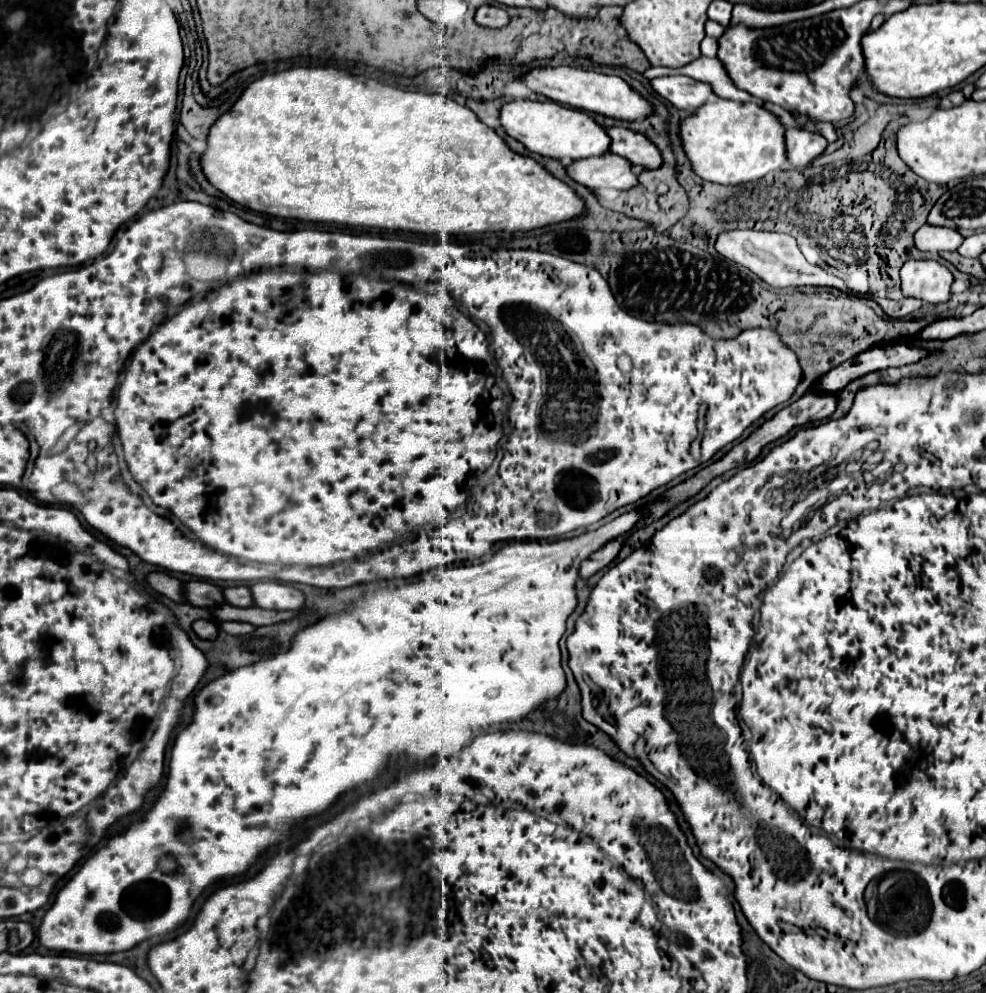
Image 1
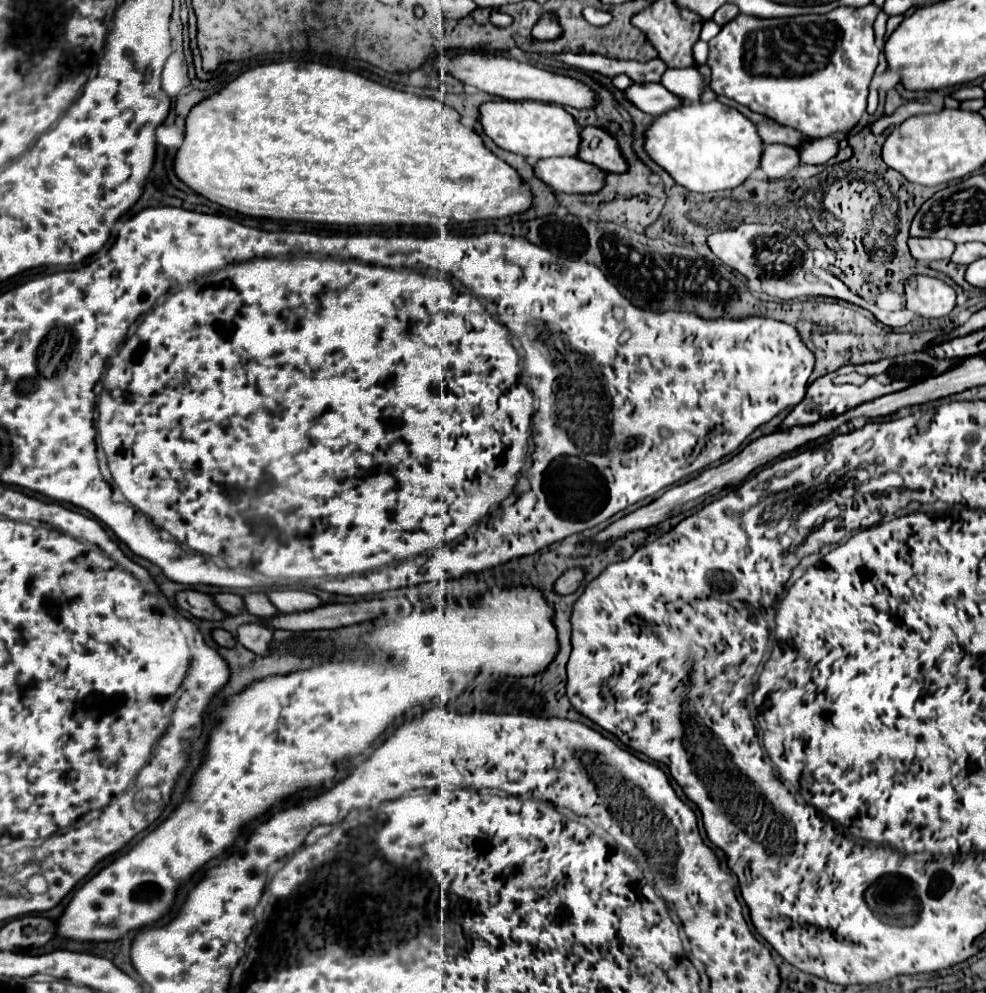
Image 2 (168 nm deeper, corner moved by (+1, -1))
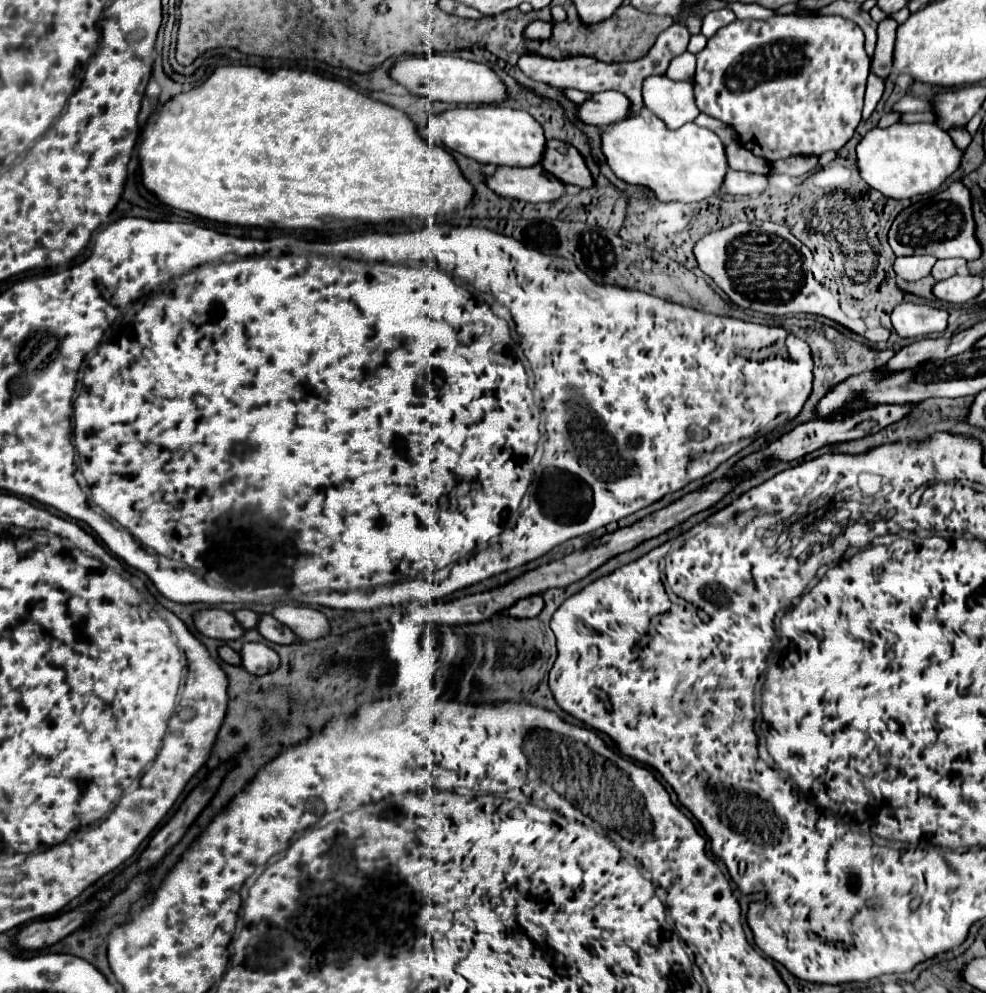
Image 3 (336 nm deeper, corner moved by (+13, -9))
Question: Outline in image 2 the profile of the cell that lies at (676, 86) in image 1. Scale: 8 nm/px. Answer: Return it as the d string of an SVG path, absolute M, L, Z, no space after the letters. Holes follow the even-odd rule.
M631 84L623 94L627 102L651 116L661 116L663 112L669 112L681 104L661 84Z

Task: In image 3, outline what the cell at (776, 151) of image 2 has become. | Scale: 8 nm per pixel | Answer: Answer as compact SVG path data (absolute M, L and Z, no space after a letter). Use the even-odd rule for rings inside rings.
M729 170L725 176L725 190L733 196L741 196L741 194L761 194L769 184L769 176L767 174L753 174L753 172L737 172L737 170Z

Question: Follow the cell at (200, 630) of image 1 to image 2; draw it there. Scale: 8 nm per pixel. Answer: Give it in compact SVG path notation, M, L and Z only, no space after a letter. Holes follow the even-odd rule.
M221 628L213 630L213 640L215 640L219 646L223 646L223 648L233 648L233 646L235 646L233 634L227 632L227 630L221 630Z

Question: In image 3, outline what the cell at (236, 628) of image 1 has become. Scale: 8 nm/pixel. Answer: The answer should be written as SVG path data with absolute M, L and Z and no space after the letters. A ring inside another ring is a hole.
M245 642L241 648L241 664L251 674L267 674L279 666L279 656L275 650L261 642Z

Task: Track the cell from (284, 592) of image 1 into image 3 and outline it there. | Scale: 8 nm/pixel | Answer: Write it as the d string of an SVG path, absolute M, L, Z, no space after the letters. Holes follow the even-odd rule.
M277 606L273 616L303 640L315 640L329 632L325 614L311 606Z

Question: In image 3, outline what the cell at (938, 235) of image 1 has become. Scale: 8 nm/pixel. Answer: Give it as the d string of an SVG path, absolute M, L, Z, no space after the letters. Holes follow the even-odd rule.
M901 256L895 260L895 272L905 280L921 280L931 274L937 258L933 256Z

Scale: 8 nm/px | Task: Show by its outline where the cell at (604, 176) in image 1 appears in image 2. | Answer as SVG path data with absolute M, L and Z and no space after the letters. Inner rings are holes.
M577 157L539 160L533 170L549 188L565 194L593 194L605 184L605 172L591 168L591 164L583 164Z

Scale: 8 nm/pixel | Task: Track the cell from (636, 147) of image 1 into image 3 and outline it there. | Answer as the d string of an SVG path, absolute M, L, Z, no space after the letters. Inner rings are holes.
M561 140L547 142L547 150L541 164L549 174L553 174L565 184L577 184L583 188L591 188L595 184L579 150Z

